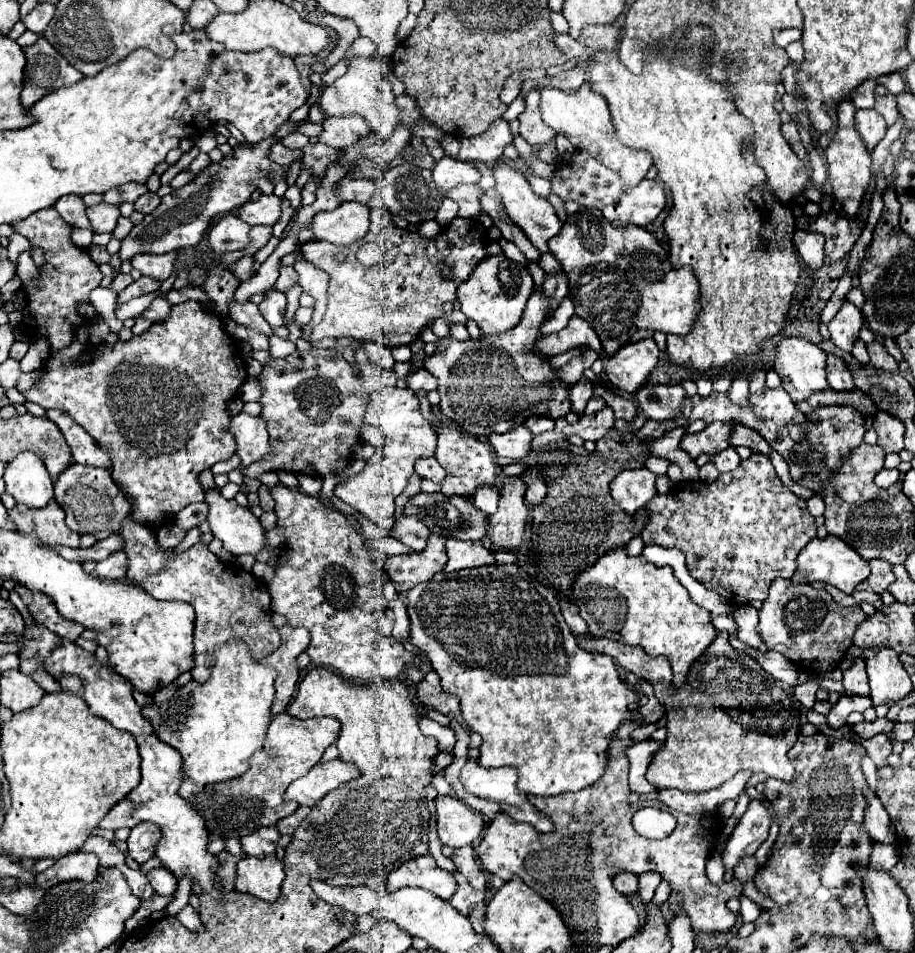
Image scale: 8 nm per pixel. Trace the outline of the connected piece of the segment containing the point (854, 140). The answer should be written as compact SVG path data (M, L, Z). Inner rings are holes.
M843 101L837 107L837 133L833 135L829 147L825 149L827 173L829 173L829 183L833 187L833 197L841 203L847 215L855 215L859 211L863 195L871 181L871 153L867 151L861 135L855 129L853 115L855 115L855 105L851 101Z

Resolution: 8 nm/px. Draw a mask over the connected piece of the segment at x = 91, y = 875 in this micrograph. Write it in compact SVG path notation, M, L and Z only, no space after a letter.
M71 853L61 861L55 861L53 867L37 875L37 885L51 889L61 881L85 881L93 883L99 877L99 861L93 853Z

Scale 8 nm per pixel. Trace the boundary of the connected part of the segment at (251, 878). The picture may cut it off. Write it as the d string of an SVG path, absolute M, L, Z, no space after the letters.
M275 855L267 859L243 857L237 863L235 889L239 893L249 893L267 903L273 903L281 895L283 879L285 879L283 863Z

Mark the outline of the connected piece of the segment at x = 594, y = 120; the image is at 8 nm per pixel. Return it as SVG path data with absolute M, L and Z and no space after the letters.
M587 81L575 93L563 93L559 89L541 89L541 113L545 123L555 133L565 135L573 147L587 149L589 153L593 153L593 157L597 157L605 167L617 171L623 183L629 187L637 185L651 167L649 153L631 149L619 141L611 123L611 113L605 97L595 93Z

